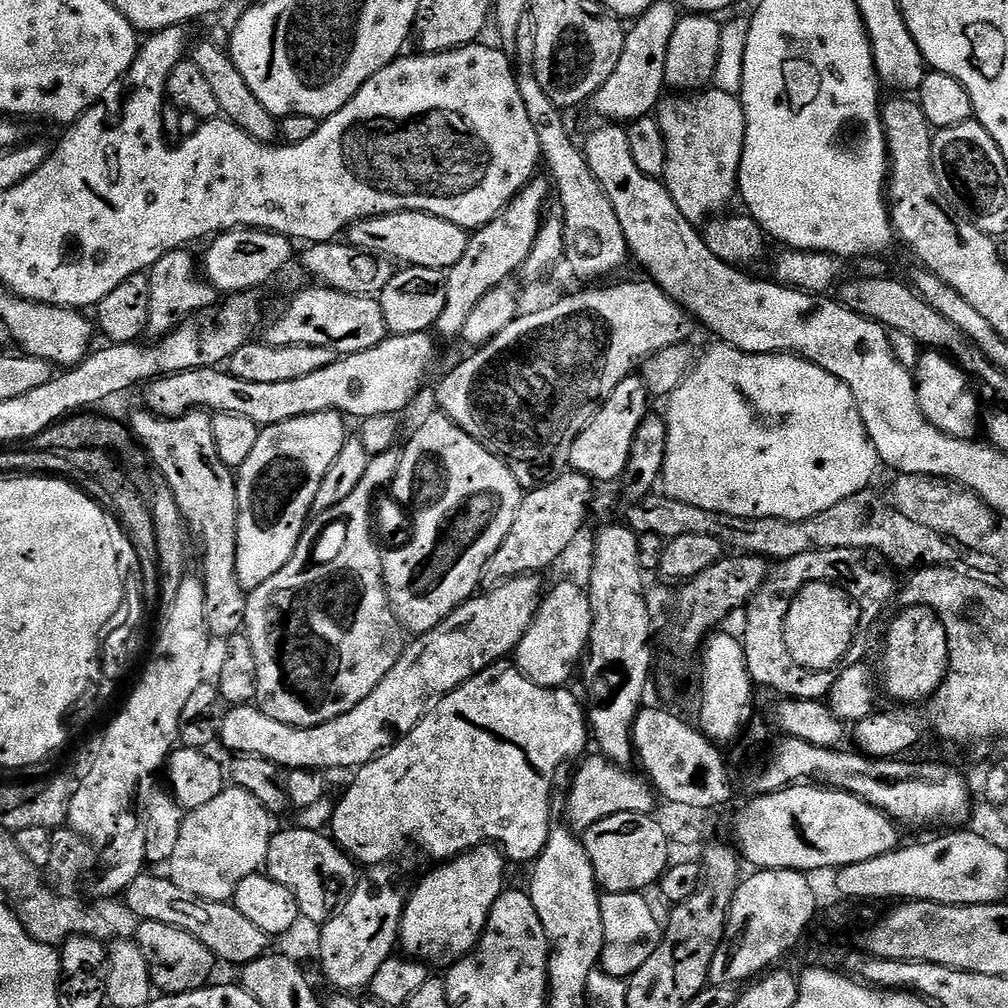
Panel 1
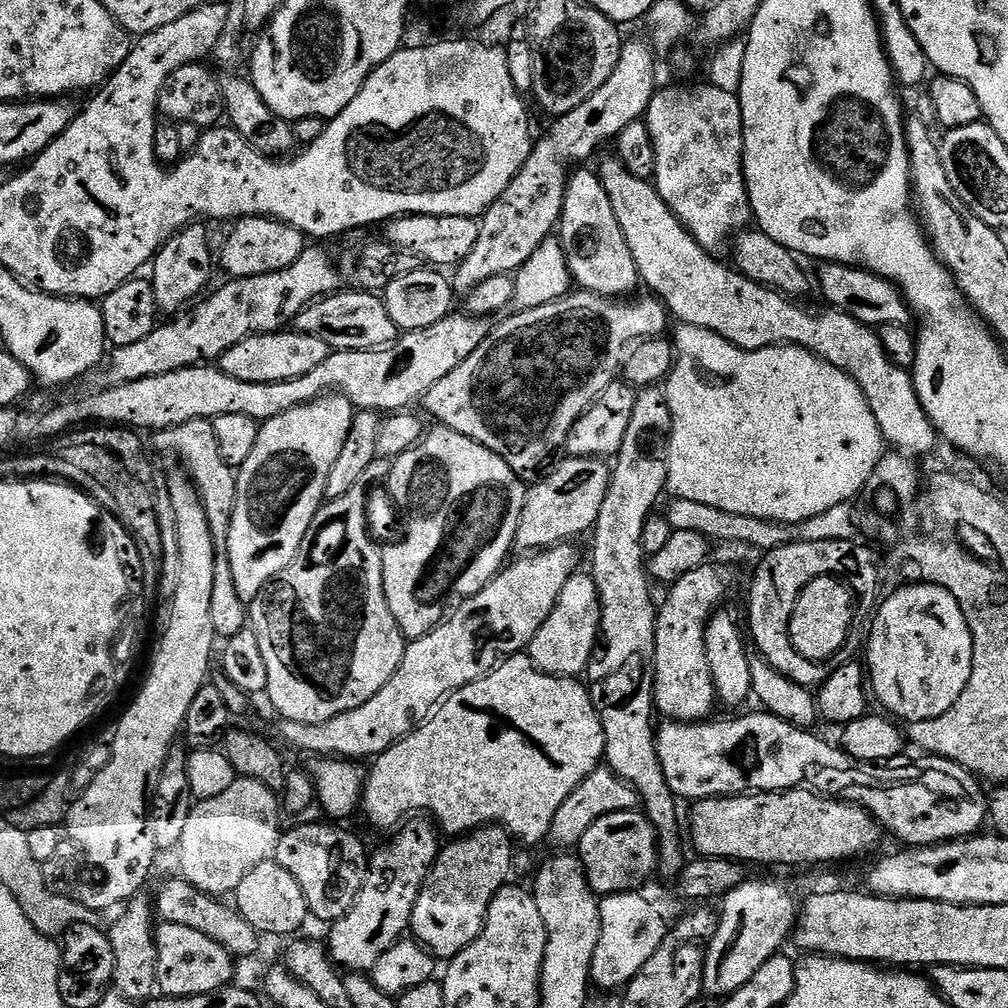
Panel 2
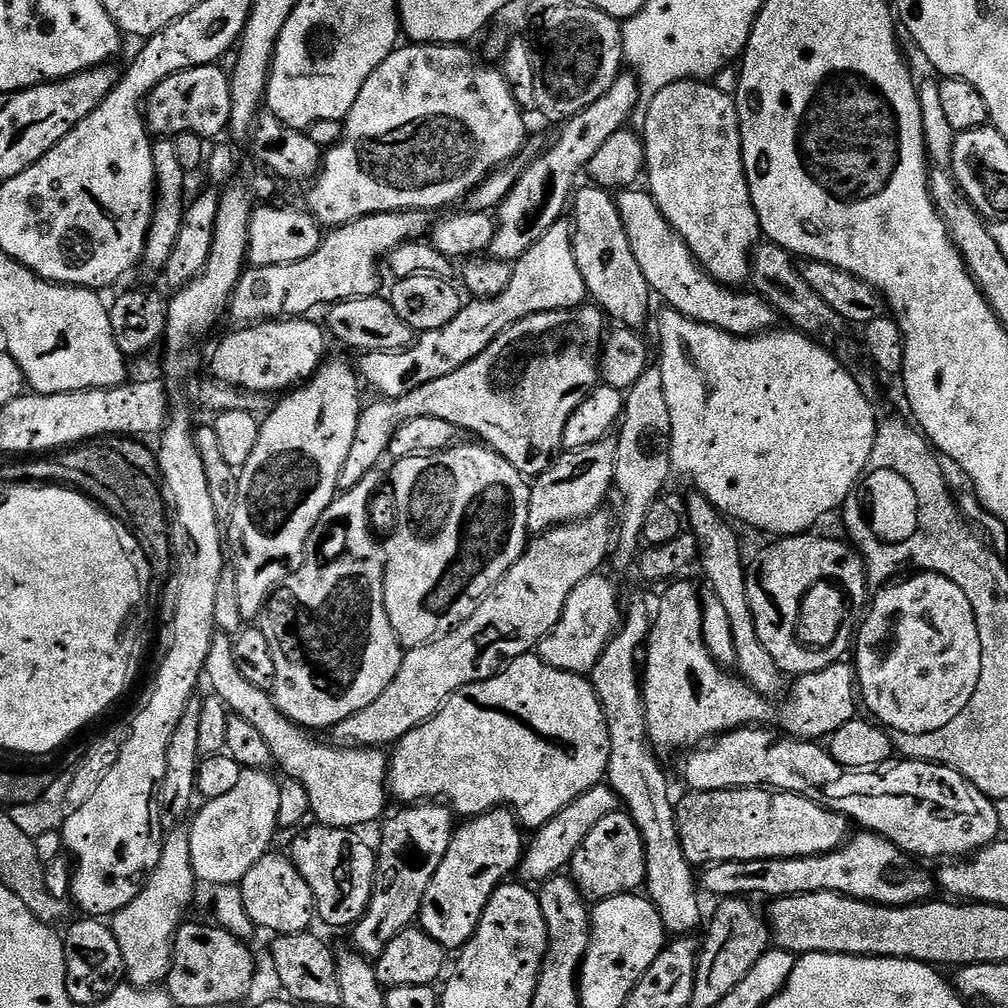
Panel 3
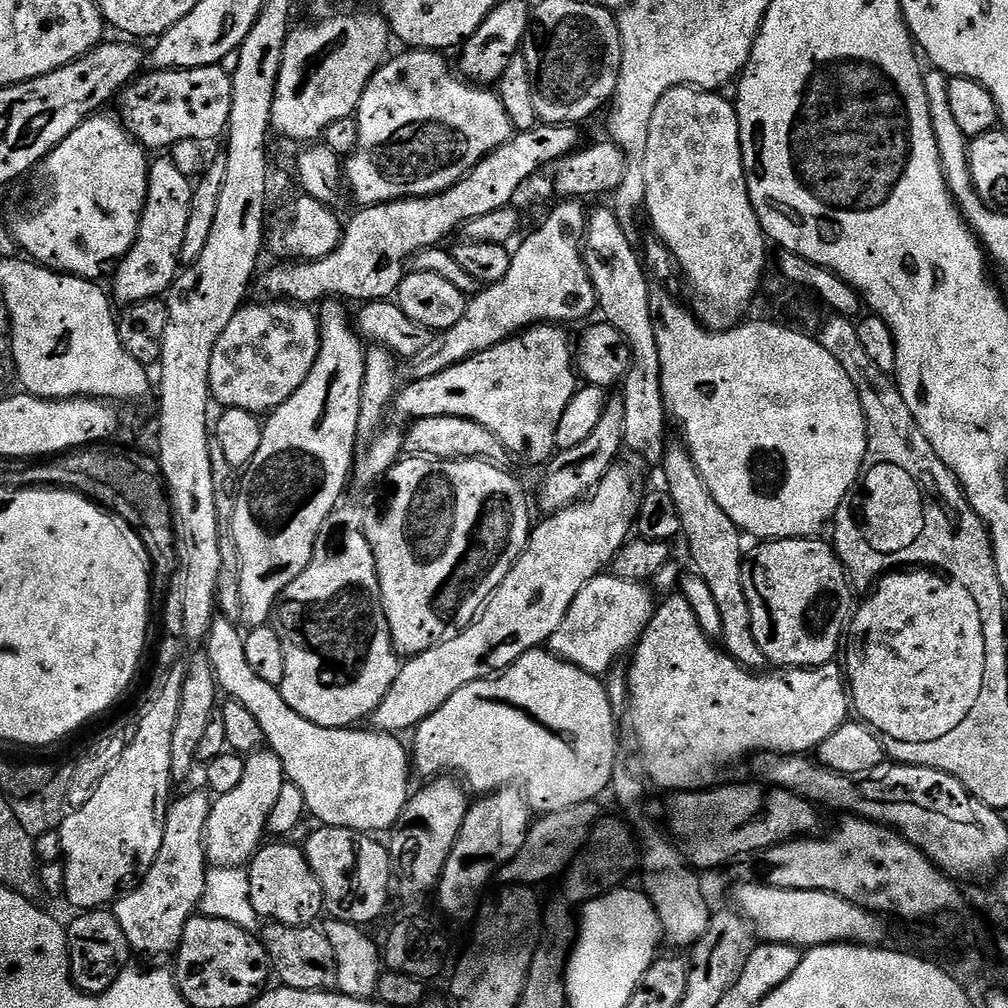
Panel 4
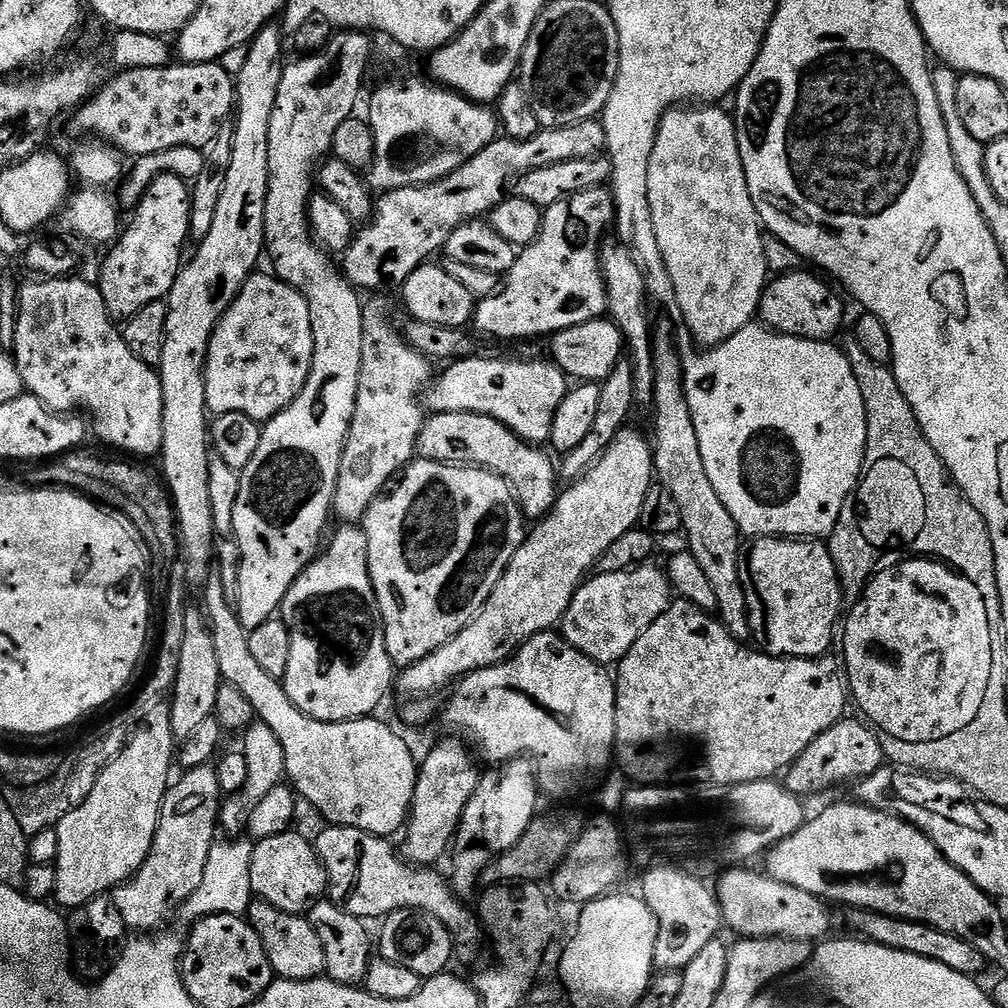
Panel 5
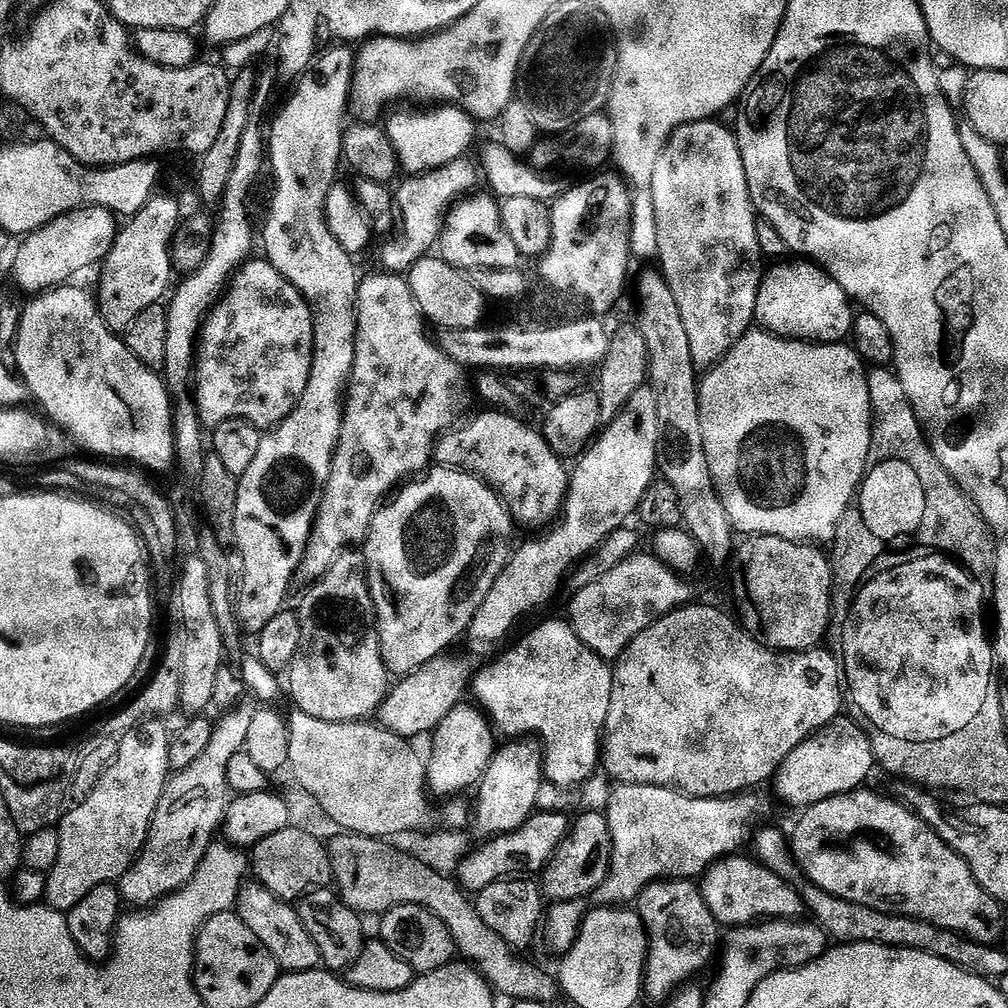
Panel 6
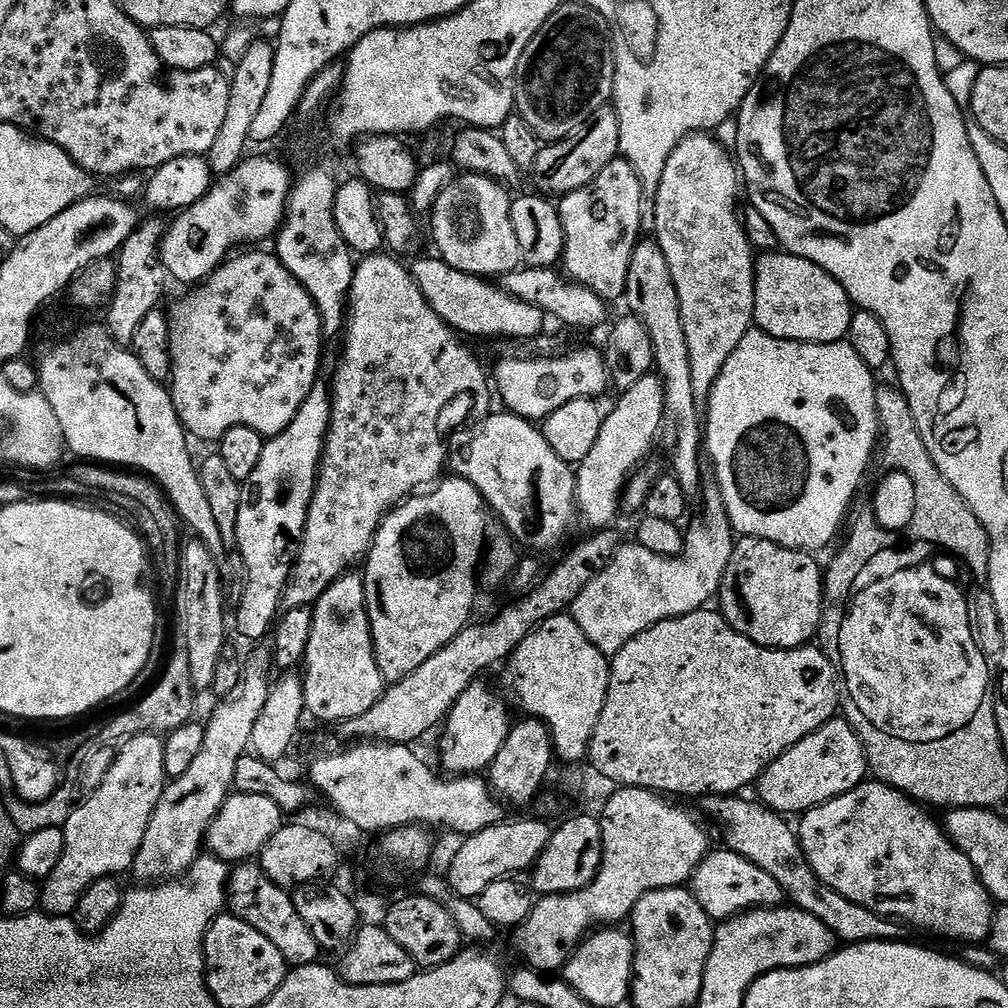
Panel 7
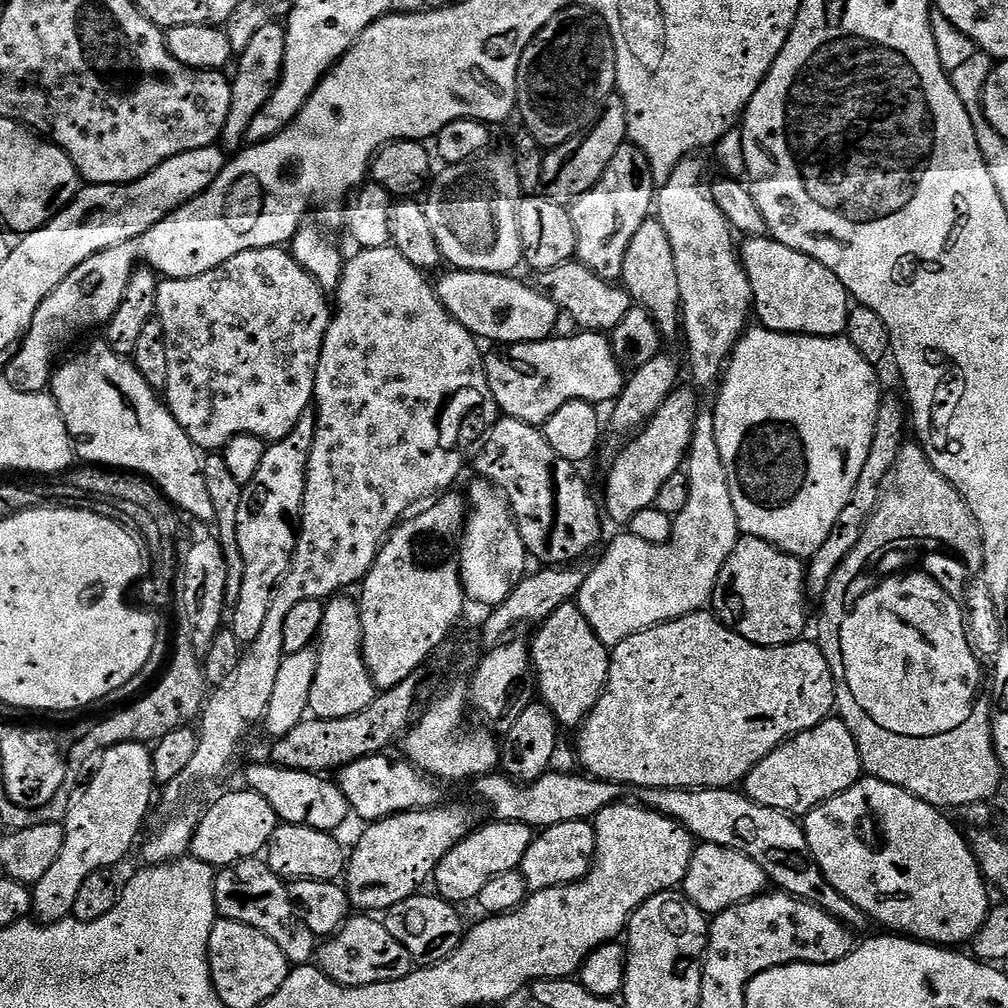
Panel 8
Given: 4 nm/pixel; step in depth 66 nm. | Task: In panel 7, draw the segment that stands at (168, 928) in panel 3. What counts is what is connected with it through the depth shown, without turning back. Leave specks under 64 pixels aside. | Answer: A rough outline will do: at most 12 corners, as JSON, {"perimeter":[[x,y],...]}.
{"perimeter":[[267,647],[206,720],[130,869],[179,879],[201,855],[269,697]]}

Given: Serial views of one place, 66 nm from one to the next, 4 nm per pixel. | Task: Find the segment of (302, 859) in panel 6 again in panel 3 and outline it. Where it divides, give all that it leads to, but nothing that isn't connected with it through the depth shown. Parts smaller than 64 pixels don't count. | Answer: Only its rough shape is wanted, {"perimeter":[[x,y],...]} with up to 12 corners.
{"perimeter":[[269,851],[238,883],[246,914],[271,934],[307,932],[313,890]]}

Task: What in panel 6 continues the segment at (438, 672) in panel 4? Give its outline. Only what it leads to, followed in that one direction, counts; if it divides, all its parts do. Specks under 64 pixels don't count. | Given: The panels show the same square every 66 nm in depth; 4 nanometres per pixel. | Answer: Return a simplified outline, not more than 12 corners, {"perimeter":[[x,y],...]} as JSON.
{"perimeter":[[626,402],[575,461],[558,523],[508,557],[466,633],[500,644],[657,479],[658,402]]}

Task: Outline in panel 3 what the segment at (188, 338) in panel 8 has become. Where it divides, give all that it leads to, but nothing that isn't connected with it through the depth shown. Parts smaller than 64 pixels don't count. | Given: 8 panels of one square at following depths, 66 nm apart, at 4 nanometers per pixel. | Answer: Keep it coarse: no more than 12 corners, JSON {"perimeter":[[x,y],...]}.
{"perimeter":[[308,318],[237,327],[211,375],[243,392],[311,380],[326,332]]}

